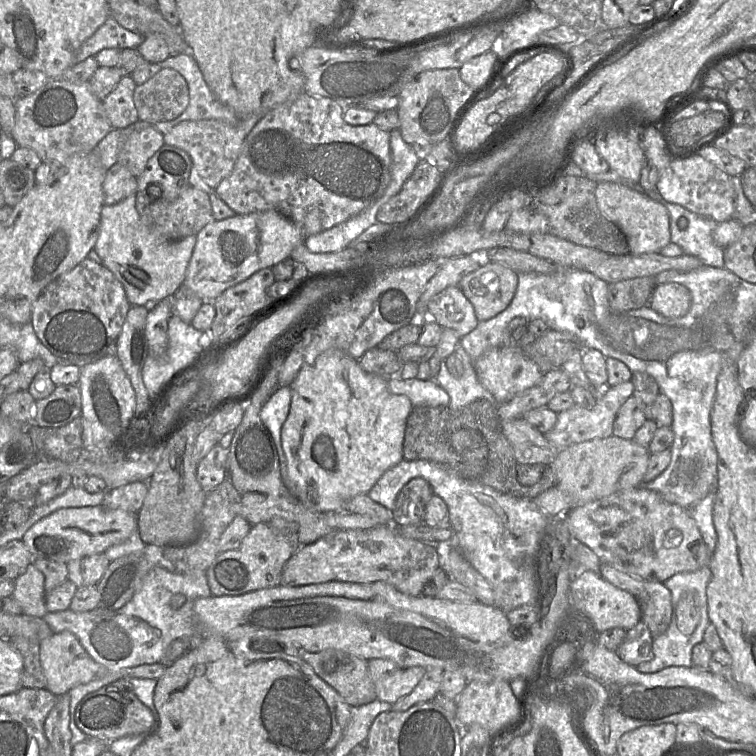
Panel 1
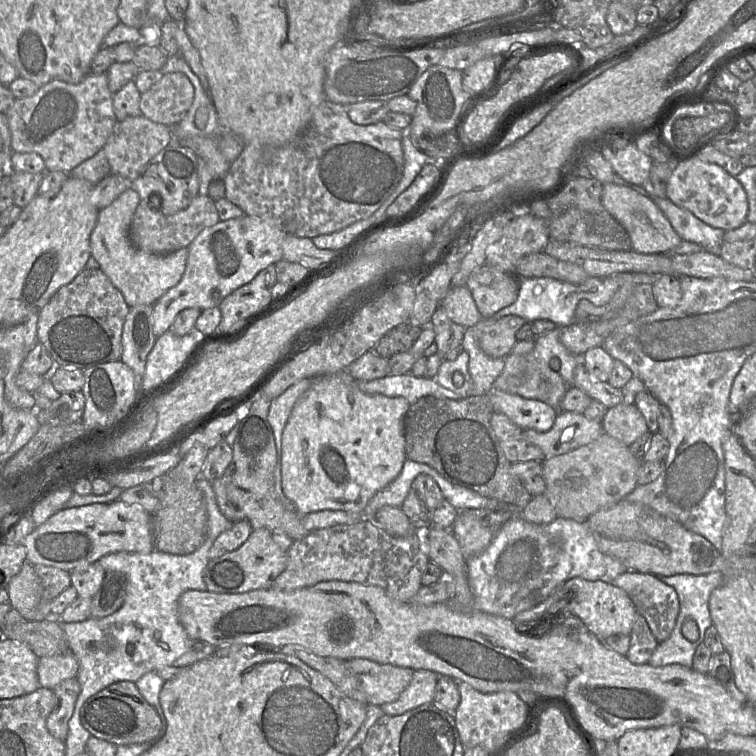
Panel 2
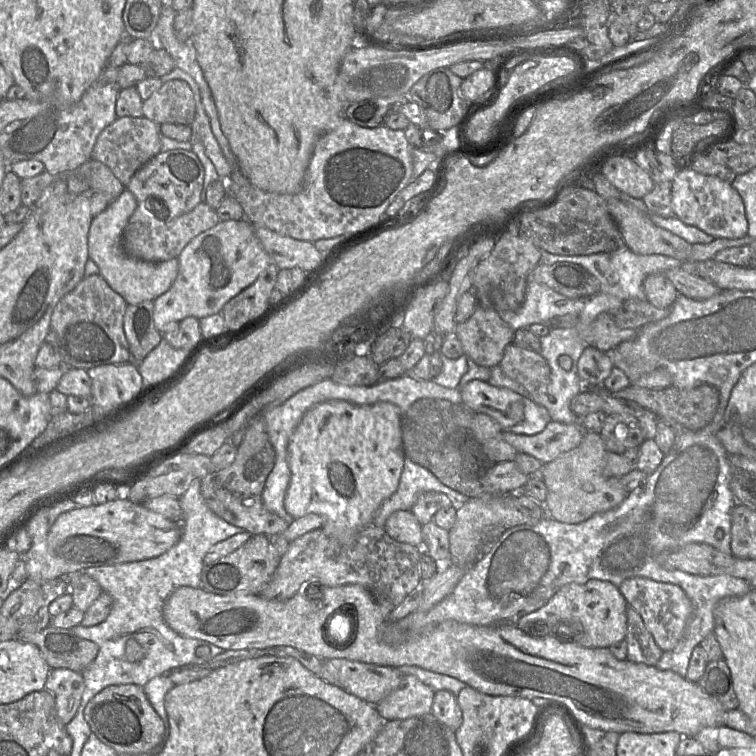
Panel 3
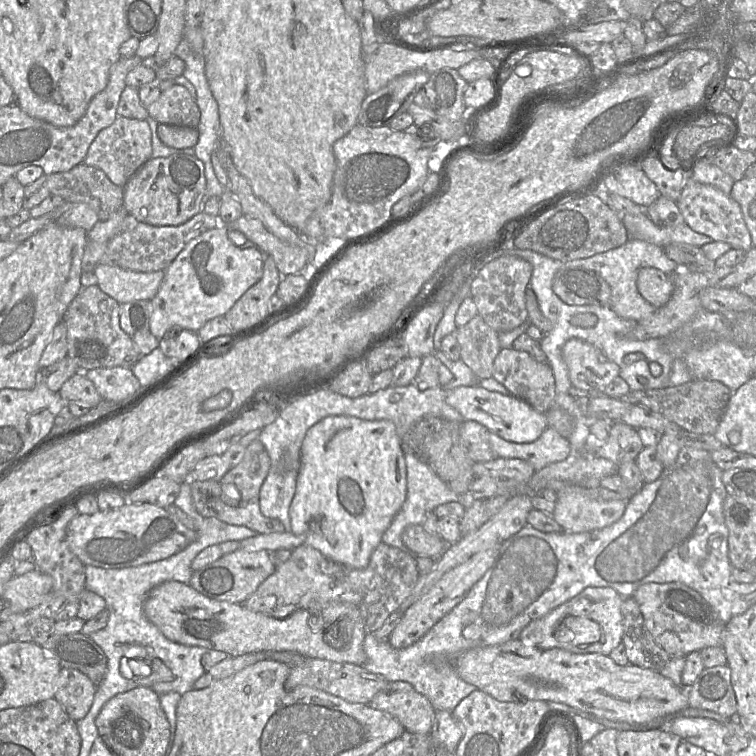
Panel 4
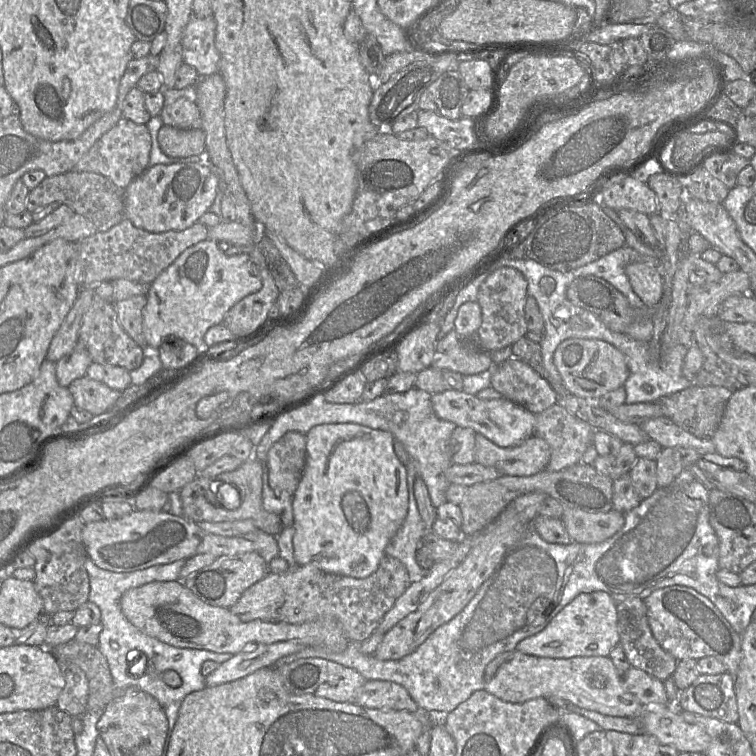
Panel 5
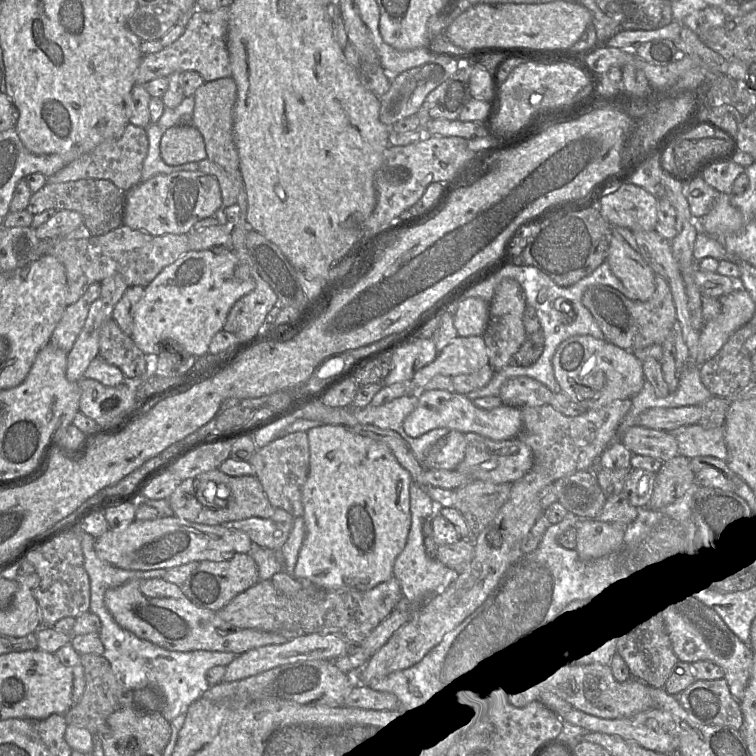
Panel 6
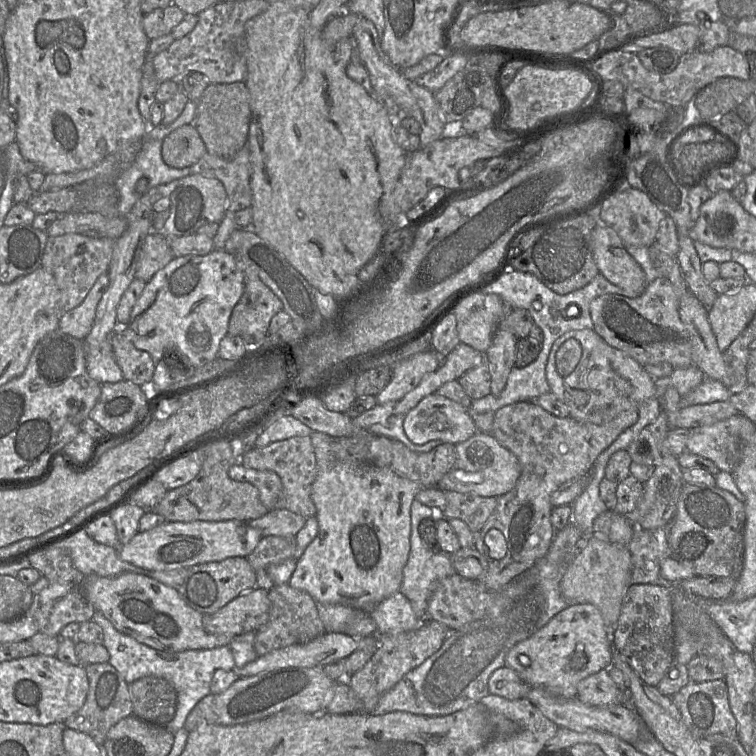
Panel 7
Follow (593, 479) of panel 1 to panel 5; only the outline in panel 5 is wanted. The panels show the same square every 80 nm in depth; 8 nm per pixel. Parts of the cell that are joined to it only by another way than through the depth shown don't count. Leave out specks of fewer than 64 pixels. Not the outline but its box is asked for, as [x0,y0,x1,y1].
[561,507,625,543]

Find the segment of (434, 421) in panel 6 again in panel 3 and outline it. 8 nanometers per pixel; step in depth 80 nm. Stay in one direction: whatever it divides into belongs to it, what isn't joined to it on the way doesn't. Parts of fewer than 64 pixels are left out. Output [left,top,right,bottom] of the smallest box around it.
[460,380,552,435]

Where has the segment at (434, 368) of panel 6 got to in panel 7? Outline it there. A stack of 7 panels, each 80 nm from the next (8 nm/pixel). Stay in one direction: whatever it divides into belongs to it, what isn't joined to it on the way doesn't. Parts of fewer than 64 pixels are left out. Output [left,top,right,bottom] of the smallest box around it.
[393,342,485,415]

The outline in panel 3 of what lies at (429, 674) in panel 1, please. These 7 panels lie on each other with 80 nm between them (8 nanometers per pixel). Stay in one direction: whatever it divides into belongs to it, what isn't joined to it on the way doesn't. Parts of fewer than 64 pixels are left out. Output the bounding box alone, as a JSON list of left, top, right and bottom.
[374,676,435,721]

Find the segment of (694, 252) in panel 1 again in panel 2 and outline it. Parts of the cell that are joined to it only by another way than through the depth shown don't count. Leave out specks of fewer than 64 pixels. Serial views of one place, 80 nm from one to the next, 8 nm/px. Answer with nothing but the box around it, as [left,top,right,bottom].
[650,198,725,256]

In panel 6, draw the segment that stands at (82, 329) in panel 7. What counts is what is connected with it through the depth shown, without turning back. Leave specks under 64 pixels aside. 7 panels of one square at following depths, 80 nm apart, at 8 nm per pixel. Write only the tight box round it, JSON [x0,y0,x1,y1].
[50,283,101,353]

